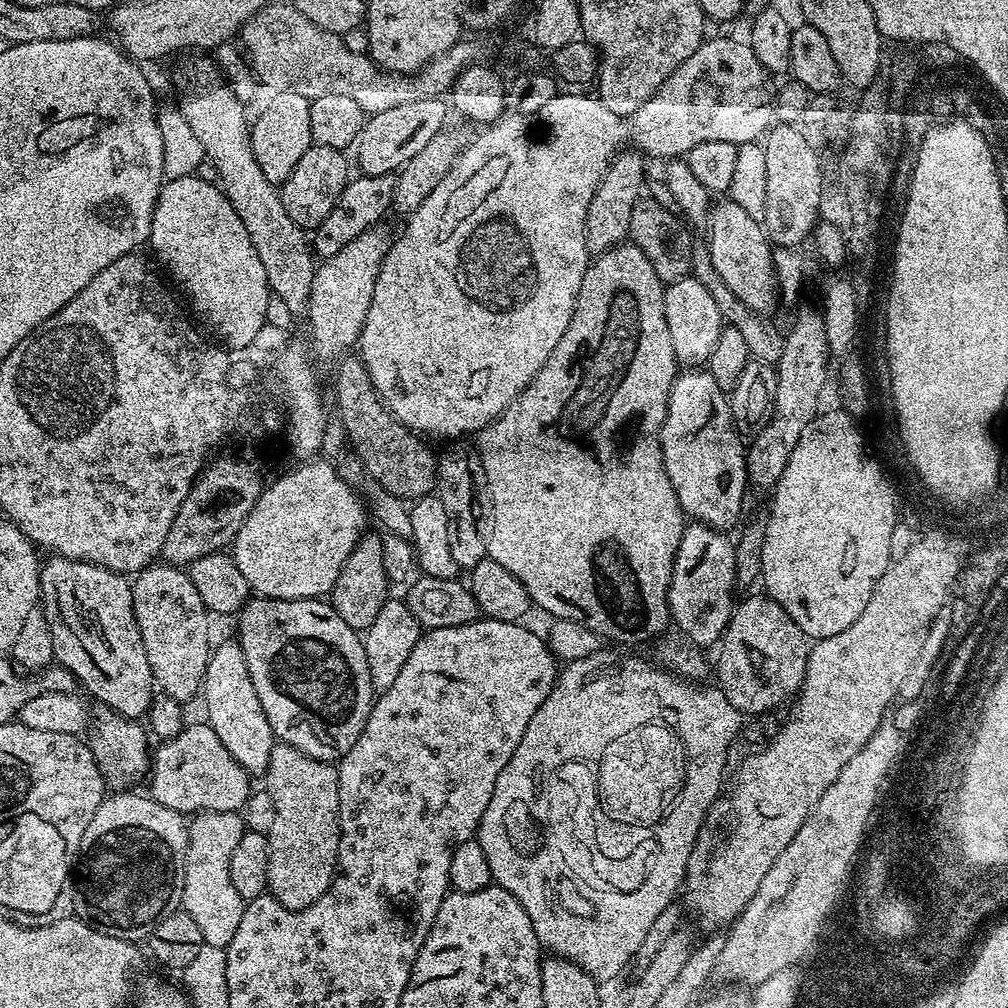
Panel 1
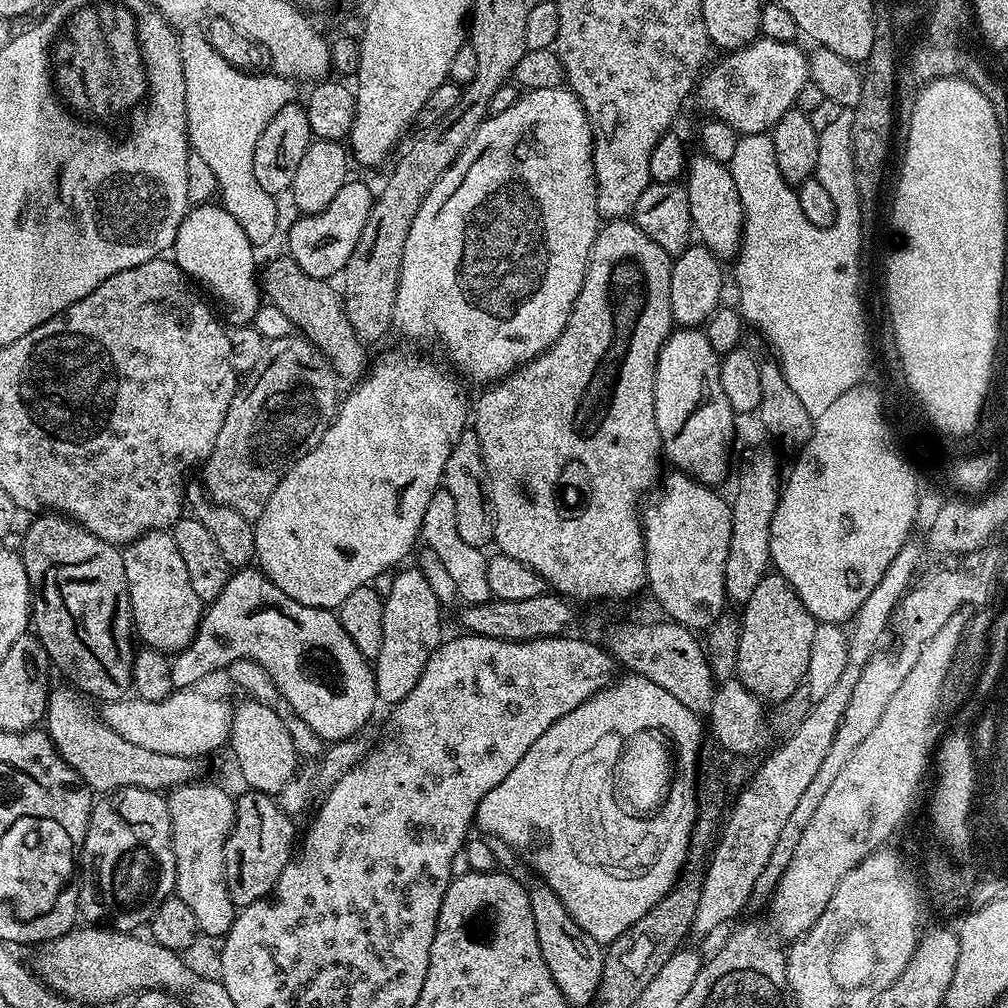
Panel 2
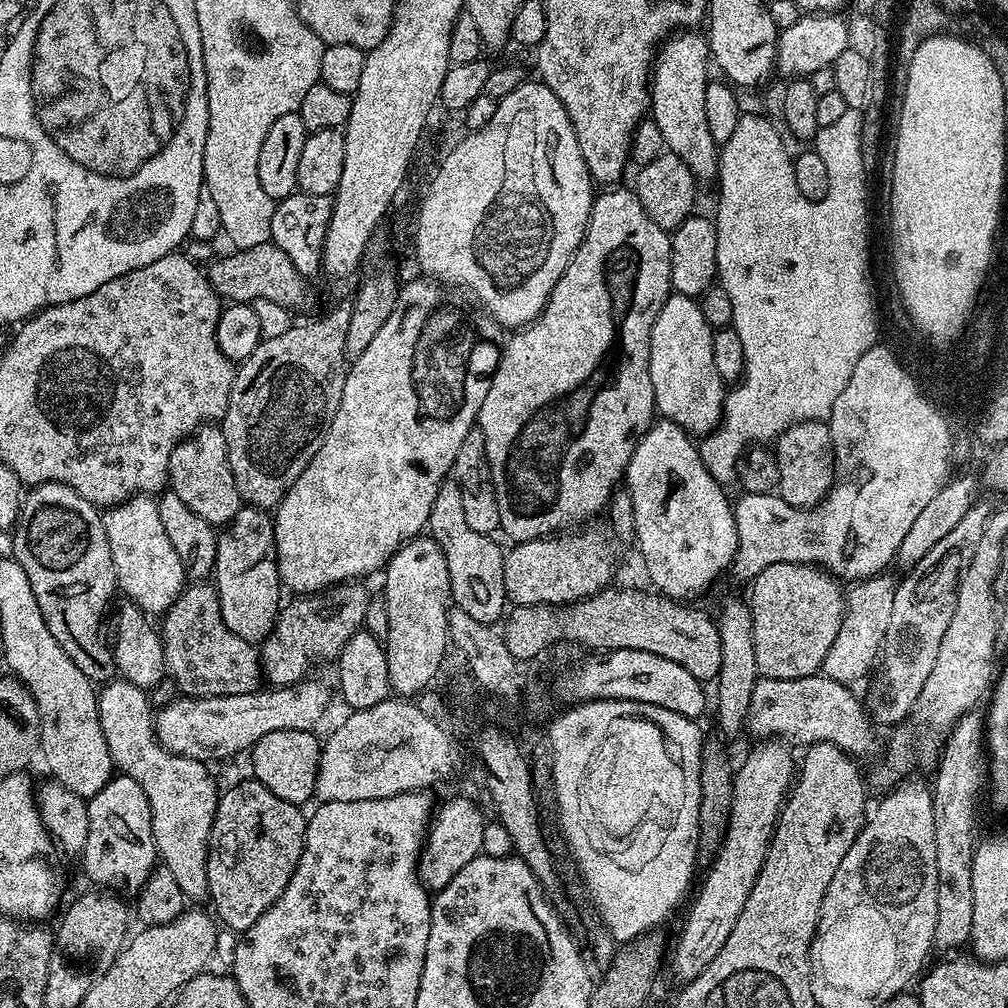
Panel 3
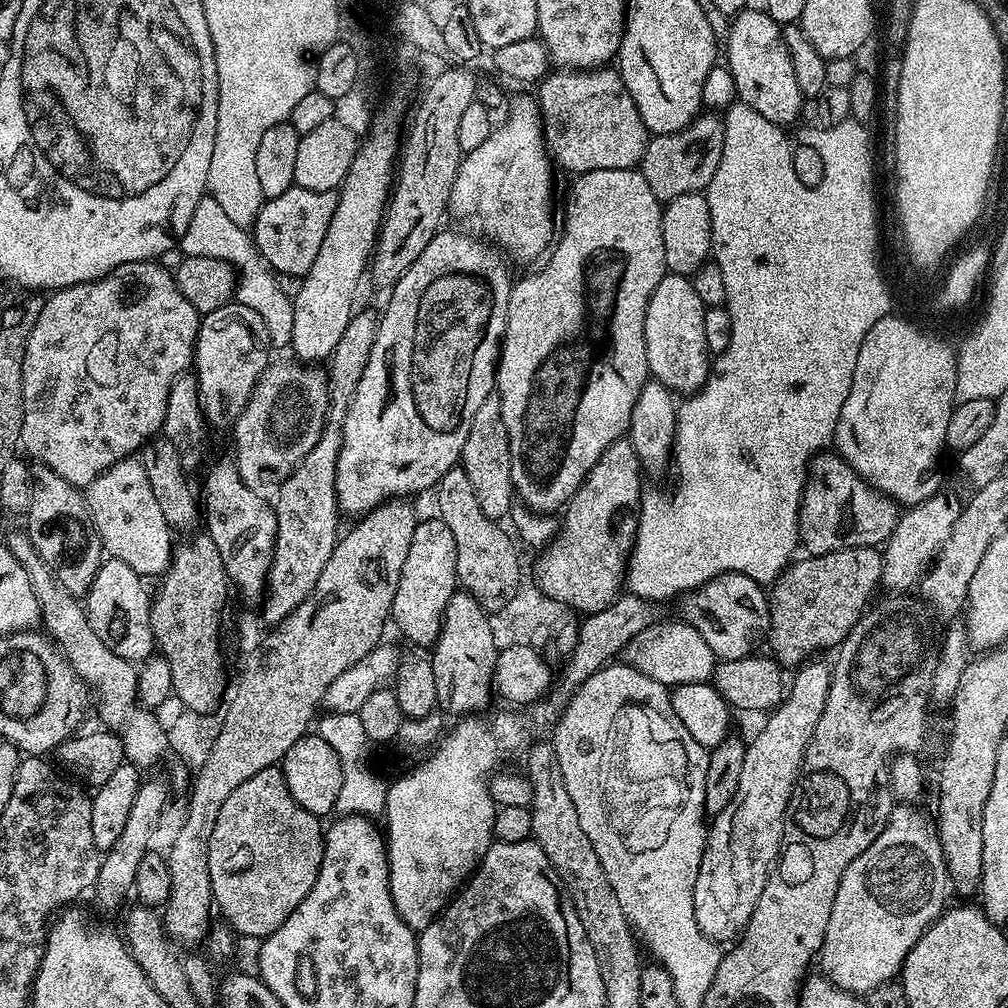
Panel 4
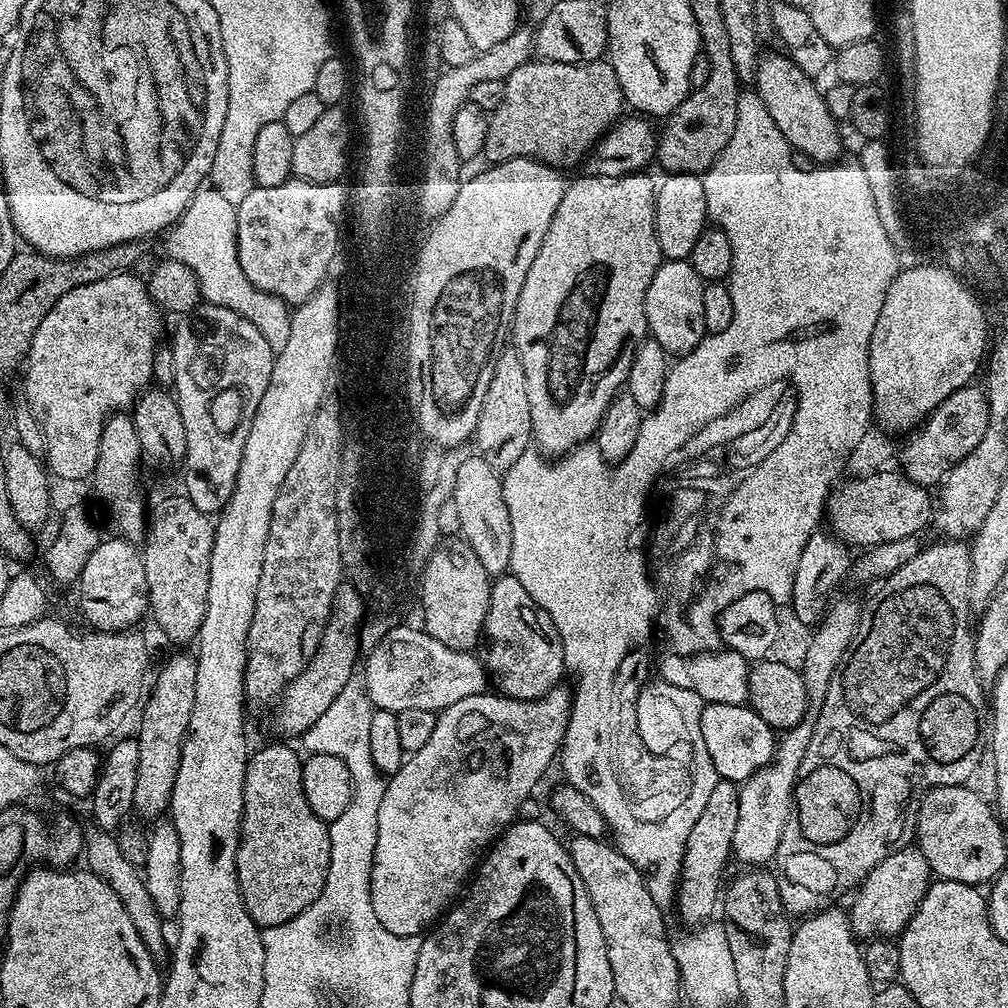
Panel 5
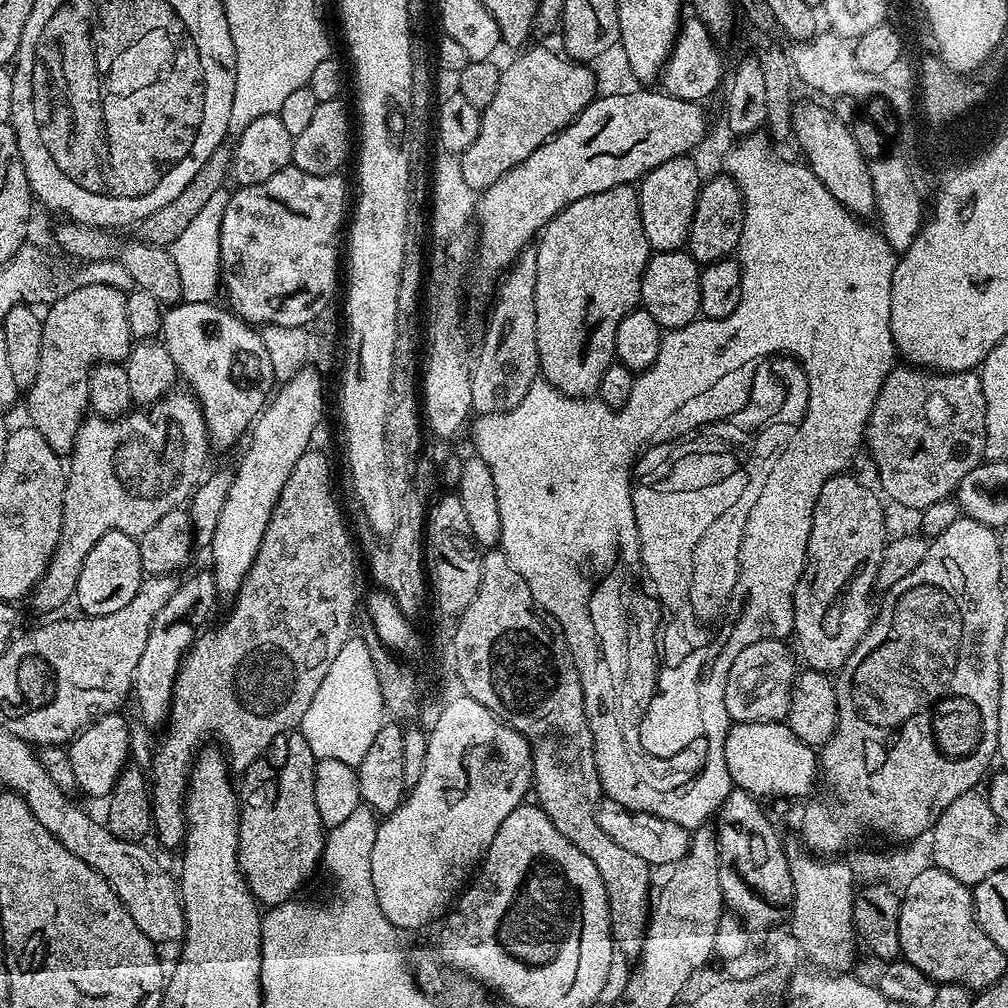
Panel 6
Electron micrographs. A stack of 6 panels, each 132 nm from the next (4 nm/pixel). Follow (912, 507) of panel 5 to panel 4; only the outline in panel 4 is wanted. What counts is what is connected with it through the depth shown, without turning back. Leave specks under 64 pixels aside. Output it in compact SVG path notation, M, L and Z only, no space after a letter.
M817 453L809 465L800 500L801 545L811 556L840 552L846 548L877 547L891 536L900 517L900 508L882 492L872 488L839 453Z

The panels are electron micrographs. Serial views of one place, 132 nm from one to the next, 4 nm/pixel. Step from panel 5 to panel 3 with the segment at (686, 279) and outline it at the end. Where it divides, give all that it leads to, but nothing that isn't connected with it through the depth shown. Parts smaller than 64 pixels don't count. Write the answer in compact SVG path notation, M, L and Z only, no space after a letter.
M673 294L666 298L662 310L658 310L650 334L650 382L654 386L656 411L663 419L700 438L713 432L724 418L726 385L718 378L718 370L714 367L713 331L706 318L702 318L700 305L693 297Z

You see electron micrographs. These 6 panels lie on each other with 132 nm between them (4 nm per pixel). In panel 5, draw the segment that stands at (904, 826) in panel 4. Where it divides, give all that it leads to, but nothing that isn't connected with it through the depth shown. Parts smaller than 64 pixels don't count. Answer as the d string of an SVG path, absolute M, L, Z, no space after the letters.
M897 847L859 885L860 897L850 907L852 930L860 938L896 938L918 910L922 898L933 883L932 867L920 853L919 847Z

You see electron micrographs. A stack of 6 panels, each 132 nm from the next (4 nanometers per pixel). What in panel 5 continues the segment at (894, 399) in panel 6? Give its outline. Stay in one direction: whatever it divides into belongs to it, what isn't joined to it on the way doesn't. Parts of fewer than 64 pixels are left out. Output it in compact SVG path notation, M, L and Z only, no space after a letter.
M976 386L960 388L950 398L943 400L933 412L907 437L908 440L902 444L902 472L916 484L923 486L936 486L947 476L948 471L982 438L988 429L988 398L983 391L980 392Z

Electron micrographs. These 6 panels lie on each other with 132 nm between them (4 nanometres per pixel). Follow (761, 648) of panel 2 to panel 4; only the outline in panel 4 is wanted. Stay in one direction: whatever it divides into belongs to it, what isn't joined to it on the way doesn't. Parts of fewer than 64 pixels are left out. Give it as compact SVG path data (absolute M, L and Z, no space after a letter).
M879 547L846 548L805 559L789 564L770 588L768 624L772 629L766 636L772 639L770 652L781 666L799 666L823 653L823 648L839 646L869 607L872 591L882 584L884 558Z

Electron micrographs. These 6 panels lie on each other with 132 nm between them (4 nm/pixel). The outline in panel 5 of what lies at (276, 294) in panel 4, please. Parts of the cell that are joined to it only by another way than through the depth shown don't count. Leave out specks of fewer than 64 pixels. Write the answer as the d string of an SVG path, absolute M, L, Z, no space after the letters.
M201 186L189 202L187 210L167 229L168 241L164 248L168 252L165 253L167 259L185 263L194 272L200 295L207 303L234 310L234 314L242 314L242 318L254 322L262 338L270 342L273 353L278 353L290 338L290 306L282 298L258 290L258 286L246 278L242 272L242 262L238 260L237 234L236 205L218 194L216 188Z

